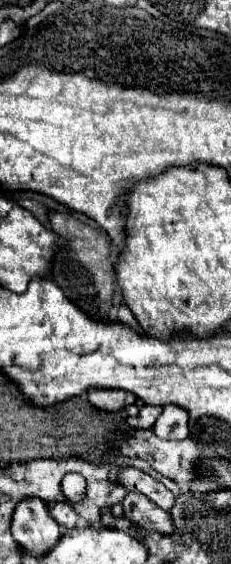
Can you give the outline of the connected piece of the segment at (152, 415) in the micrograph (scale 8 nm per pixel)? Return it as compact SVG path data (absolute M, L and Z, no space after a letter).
M145 405L145 407L139 409L137 417L129 417L127 419L127 425L133 427L133 429L151 429L153 423L157 421L157 417L161 415L161 411L163 411L163 407L149 407L149 405Z

